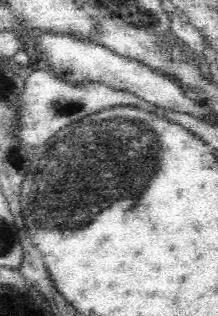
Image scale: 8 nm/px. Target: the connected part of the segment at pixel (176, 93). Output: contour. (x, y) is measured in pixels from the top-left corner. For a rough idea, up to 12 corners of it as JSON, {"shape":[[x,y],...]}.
{"shape":[[49,33],[37,50],[70,82],[105,82],[152,104],[200,109],[180,84],[102,46]]}

